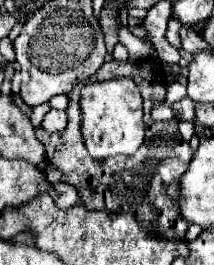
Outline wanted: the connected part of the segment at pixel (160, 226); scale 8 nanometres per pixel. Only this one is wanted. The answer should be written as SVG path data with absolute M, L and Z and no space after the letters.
M105 62L101 70L89 80L107 80L107 78L117 78L117 76L127 76L133 78L135 84L139 86L141 94L145 96L145 142L135 152L133 156L115 156L115 158L105 158L105 160L95 160L89 156L83 140L81 140L81 112L79 112L79 94L73 88L67 98L67 118L69 124L65 132L59 134L49 134L41 128L35 128L37 138L45 146L45 156L53 168L61 172L61 180L65 184L77 184L79 190L79 200L81 206L87 210L109 210L113 214L133 214L137 222L149 232L157 232L165 236L167 240L185 240L185 232L189 224L181 218L179 214L179 178L181 172L187 170L193 150L189 142L185 142L177 130L177 122L165 120L165 122L155 122L151 118L151 108L155 104L161 104L165 100L165 84L161 78L157 78L151 68L143 62Z

